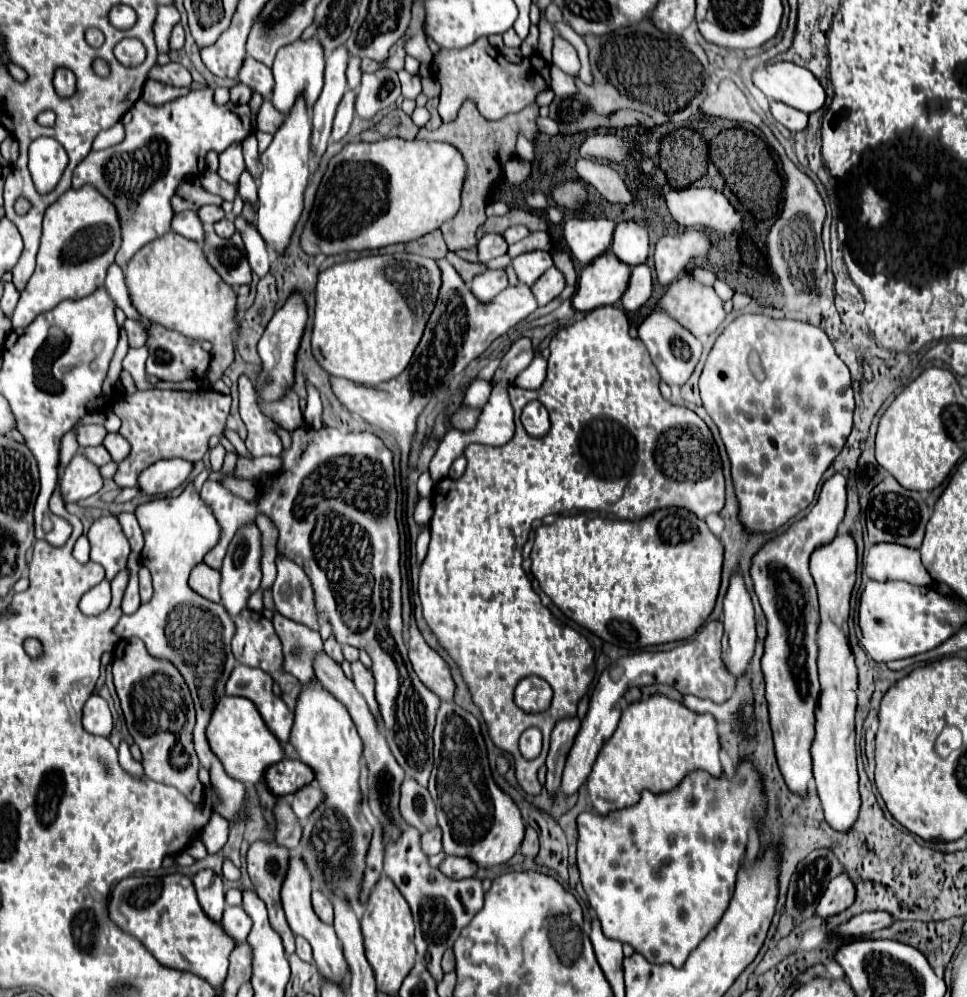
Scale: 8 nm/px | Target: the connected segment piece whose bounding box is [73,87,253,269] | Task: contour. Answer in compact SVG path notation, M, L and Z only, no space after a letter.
M203 87L203 89L191 89L187 95L169 101L165 105L147 105L145 101L137 101L131 107L133 119L129 125L125 125L125 139L119 145L107 147L103 151L91 151L75 169L73 175L73 187L83 187L83 185L93 185L103 197L107 197L117 213L119 213L119 225L121 225L121 247L115 257L115 263L125 269L127 261L149 241L163 237L171 229L171 197L175 195L177 187L189 177L199 177L205 171L205 155L209 151L221 153L225 151L231 143L241 143L253 133L251 125L251 109L249 105L235 105L235 103L225 103L217 105L213 101L213 89Z

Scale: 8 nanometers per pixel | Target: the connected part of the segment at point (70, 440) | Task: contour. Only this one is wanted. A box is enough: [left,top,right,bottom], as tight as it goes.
[61,429,79,471]

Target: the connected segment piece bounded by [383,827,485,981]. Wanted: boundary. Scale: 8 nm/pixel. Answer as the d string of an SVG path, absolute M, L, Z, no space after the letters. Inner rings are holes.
M405 827L399 841L387 843L385 851L385 875L395 883L395 887L401 891L405 901L411 907L413 919L415 919L415 947L417 947L417 959L427 965L431 975L439 981L443 977L441 971L441 957L445 949L453 945L453 941L459 937L461 929L473 919L473 915L483 907L483 887L479 879L449 879L445 877L437 867L431 867L427 861L427 855L421 851L419 845L419 831L413 827Z

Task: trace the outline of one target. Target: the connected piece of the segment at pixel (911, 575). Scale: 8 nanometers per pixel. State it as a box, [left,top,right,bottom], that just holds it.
[863,543,933,587]

